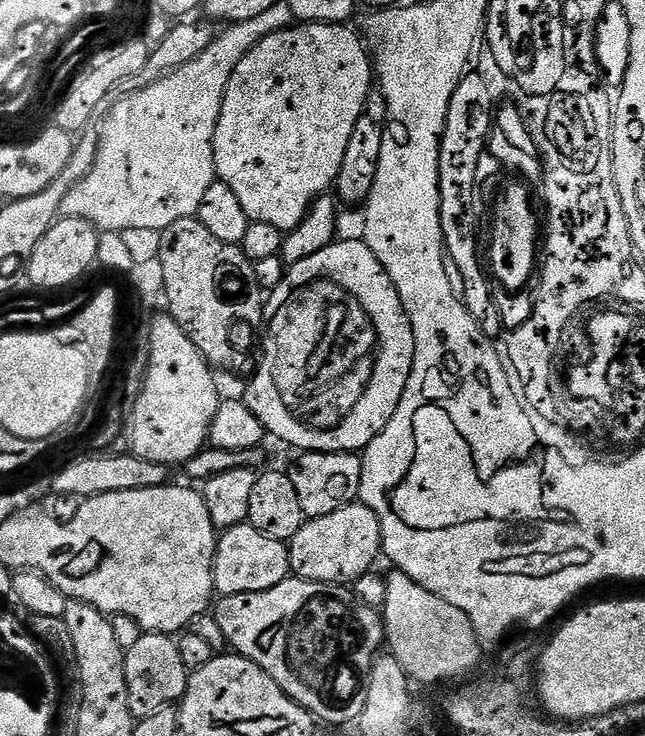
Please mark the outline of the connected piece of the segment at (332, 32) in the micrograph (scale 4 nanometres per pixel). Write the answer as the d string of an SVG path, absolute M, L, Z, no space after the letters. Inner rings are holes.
M297 23L290 28L284 28L280 32L270 34L270 38L262 38L250 54L234 66L230 74L230 82L226 86L226 94L222 98L222 110L218 118L218 126L214 130L212 145L214 146L214 166L216 167L216 179L221 184L230 186L246 210L249 221L253 224L266 222L266 226L278 226L285 234L292 232L308 216L313 204L325 195L335 185L338 178L338 170L342 170L342 158L346 155L346 145L350 143L350 134L354 134L354 125L357 124L362 110L366 106L368 96L374 91L374 60L366 47L365 41L355 32L343 24L306 24Z

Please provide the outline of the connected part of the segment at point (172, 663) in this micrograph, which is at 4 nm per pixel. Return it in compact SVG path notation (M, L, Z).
M142 634L138 643L125 651L124 673L128 708L133 717L143 718L183 700L190 669L182 662L182 654L178 654L176 640L171 635Z

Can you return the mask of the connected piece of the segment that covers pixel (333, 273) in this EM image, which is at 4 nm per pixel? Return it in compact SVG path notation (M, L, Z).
M337 239L327 244L318 254L310 254L310 258L302 258L302 262L291 265L285 271L282 282L267 297L264 306L264 319L266 327L262 332L262 344L264 340L264 357L260 360L260 369L256 377L248 384L248 389L242 393L242 399L248 405L248 409L262 422L265 433L269 437L277 436L284 444L292 448L300 448L301 453L305 452L351 452L353 454L363 453L382 430L394 418L394 410L398 410L398 402L402 402L402 394L406 390L406 382L410 382L410 374L414 366L414 330L410 326L410 318L402 306L402 298L398 298L398 290L394 282L390 282L390 274L374 258L363 239L356 240Z

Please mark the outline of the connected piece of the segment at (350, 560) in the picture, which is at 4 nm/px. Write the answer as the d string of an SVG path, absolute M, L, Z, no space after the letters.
M359 502L342 506L334 514L305 519L288 549L292 572L299 579L341 586L351 585L362 574L373 571L372 563L381 556L382 530L378 518L374 510Z

